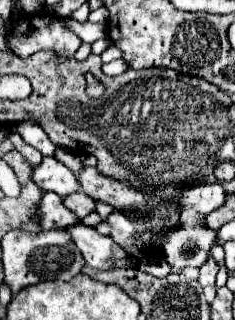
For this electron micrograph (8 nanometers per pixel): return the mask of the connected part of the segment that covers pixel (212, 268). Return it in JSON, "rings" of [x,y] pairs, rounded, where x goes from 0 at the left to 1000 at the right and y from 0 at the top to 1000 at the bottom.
{"rings":[[[894,797],[894,803],[885,803],[885,816],[877,816],[877,828],[851,841],[843,884],[851,884],[860,897],[877,897],[877,891],[911,891],[919,853],[928,853],[928,822],[919,822],[919,816],[911,816],[911,803]]]}

